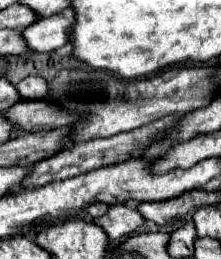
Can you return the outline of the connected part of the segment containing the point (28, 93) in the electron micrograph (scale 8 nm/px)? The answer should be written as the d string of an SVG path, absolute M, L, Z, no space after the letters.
M27 77L17 85L23 99L43 99L47 95L47 81L43 77Z

